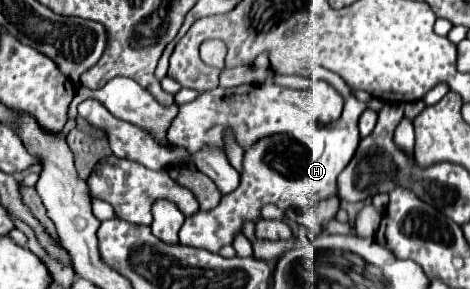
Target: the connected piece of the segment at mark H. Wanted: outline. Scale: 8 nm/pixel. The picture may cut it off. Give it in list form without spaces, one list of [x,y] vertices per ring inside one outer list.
[[[322,69],[320,79],[332,83],[344,97],[342,117],[338,121],[322,125],[318,129],[318,137],[314,137],[314,143],[310,143],[310,147],[298,143],[290,135],[262,137],[260,141],[256,141],[256,145],[250,145],[244,151],[240,185],[232,193],[224,195],[218,207],[202,213],[198,211],[192,217],[186,217],[180,229],[180,243],[218,253],[224,245],[232,245],[234,237],[242,233],[246,221],[258,221],[262,207],[268,203],[280,209],[310,209],[316,207],[322,199],[338,195],[338,175],[350,163],[360,143],[358,117],[362,115],[364,106],[365,109],[370,108],[379,112],[385,102],[376,98],[372,98],[366,104],[358,101],[354,97],[352,87],[348,87],[348,83],[344,83],[344,79],[332,71]]]

